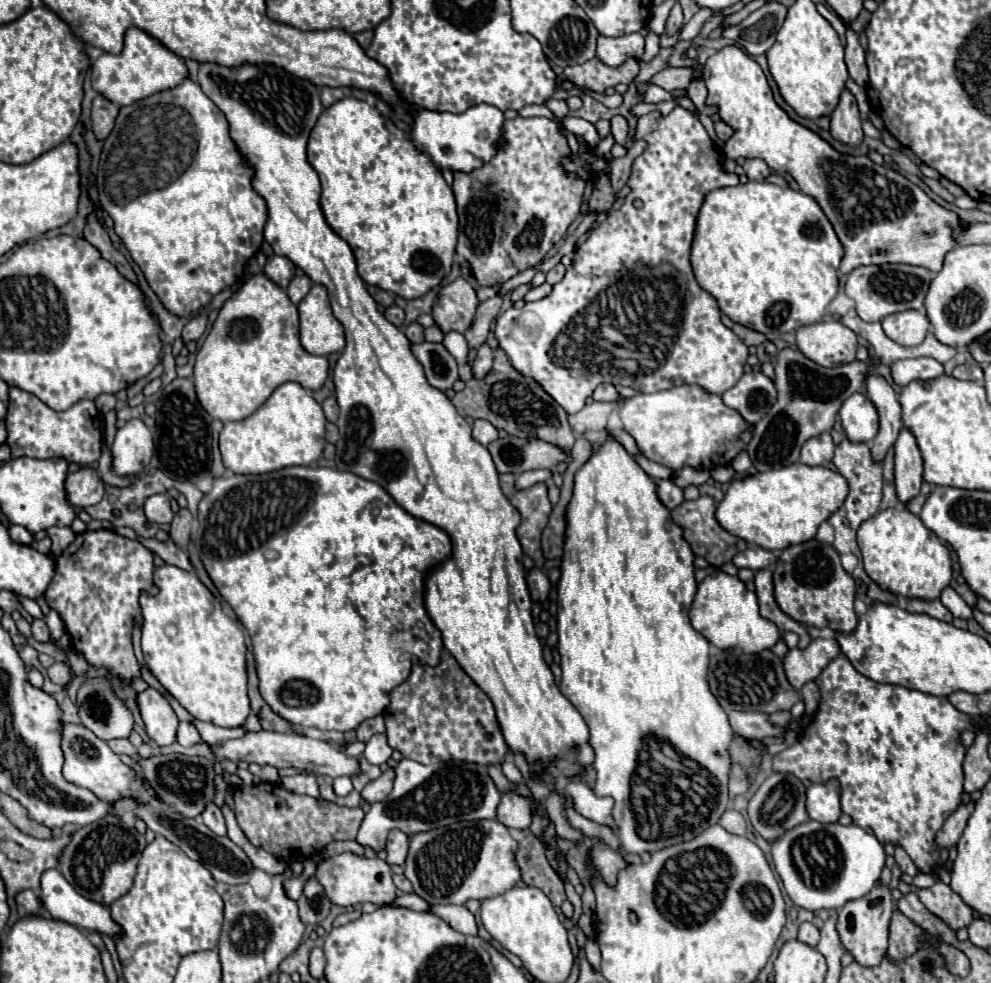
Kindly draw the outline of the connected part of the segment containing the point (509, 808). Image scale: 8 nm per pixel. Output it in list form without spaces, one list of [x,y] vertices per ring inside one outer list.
[[[514,791],[502,793],[502,801],[498,805],[498,821],[500,823],[504,823],[508,829],[528,831],[530,819],[532,819],[532,811],[530,811],[528,797],[514,793]]]

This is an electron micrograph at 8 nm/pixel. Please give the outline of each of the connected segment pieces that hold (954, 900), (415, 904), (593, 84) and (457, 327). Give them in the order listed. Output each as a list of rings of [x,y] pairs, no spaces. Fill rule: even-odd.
[[[938,881],[928,889],[916,889],[920,901],[926,905],[928,911],[938,915],[944,923],[952,929],[960,929],[970,925],[972,921],[972,907],[966,905],[946,883]]]
[[[400,895],[398,899],[396,899],[396,905],[400,905],[400,907],[408,907],[408,909],[414,909],[414,911],[428,911],[430,909],[430,905],[422,899],[422,897],[418,897],[418,895]]]
[[[594,57],[582,65],[566,67],[562,75],[556,77],[556,83],[562,85],[564,81],[570,81],[576,87],[590,87],[592,91],[604,93],[608,87],[616,87],[618,83],[632,83],[638,75],[638,69],[638,59],[626,59],[618,67],[608,67],[598,57]]]
[[[458,277],[440,289],[434,301],[432,315],[444,333],[448,331],[464,333],[474,319],[476,307],[478,307],[476,291],[464,277]]]

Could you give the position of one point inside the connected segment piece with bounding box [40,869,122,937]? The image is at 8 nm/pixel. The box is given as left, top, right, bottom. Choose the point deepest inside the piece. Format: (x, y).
(58, 897)

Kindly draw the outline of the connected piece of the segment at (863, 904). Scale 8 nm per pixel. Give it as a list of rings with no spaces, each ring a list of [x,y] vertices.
[[[876,883],[874,889],[868,891],[864,897],[848,901],[838,911],[838,935],[842,939],[842,945],[864,967],[874,967],[882,961],[882,955],[888,949],[890,917],[892,917],[892,893],[890,893],[890,887],[882,883]]]

